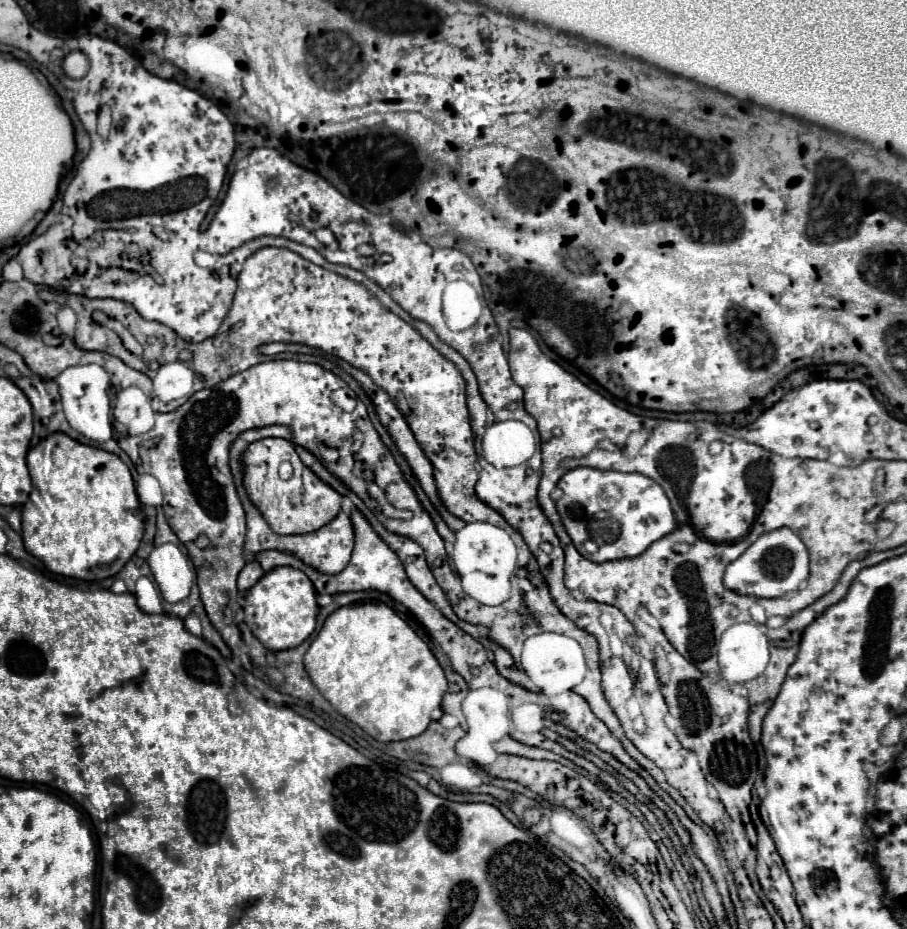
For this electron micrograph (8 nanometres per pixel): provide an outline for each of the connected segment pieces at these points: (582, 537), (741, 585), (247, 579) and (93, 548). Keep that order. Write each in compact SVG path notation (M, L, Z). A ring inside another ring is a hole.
M578 467L568 471L558 485L564 491L564 497L556 501L562 523L574 547L594 563L638 557L654 541L670 535L678 525L664 489L642 473ZM600 511L608 517L594 517Z
M786 527L764 533L752 543L736 561L732 561L724 571L724 587L738 595L752 597L782 597L786 593L798 591L808 579L808 549L806 545Z
M258 561L246 563L244 569L242 569L240 575L238 575L238 589L240 589L240 591L248 591L262 575L264 575L264 571L262 571L262 567L260 567Z
M52 433L40 441L30 449L26 461L32 477L32 493L22 507L22 539L26 549L58 575L86 581L114 577L136 553L144 535L144 513L126 463L114 453L82 445L64 433Z

